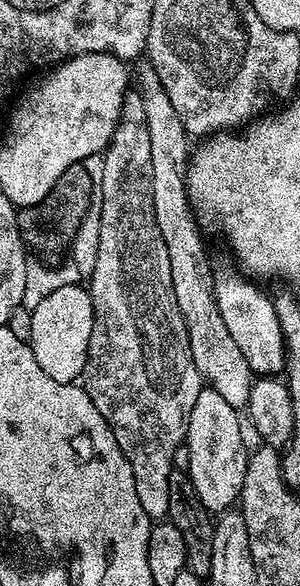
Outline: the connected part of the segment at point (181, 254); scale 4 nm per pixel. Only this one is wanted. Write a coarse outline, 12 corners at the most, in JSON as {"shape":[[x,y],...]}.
{"shape":[[136,61],[151,202],[202,381],[249,407],[255,374],[219,314],[185,171],[191,137]]}

